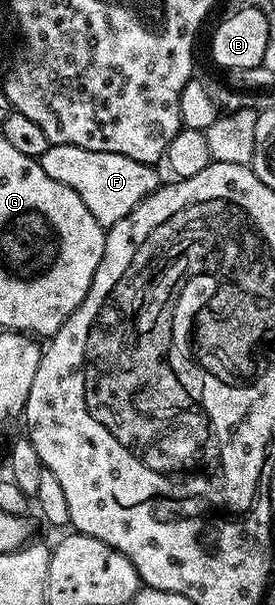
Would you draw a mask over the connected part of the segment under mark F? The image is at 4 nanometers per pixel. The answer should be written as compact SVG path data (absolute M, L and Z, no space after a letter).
M74 144L49 145L38 159L42 172L66 188L74 188L90 208L94 220L107 228L126 216L146 196L162 185L162 177L155 165L130 160L130 156L118 156L118 152L90 152L90 148L78 148Z

